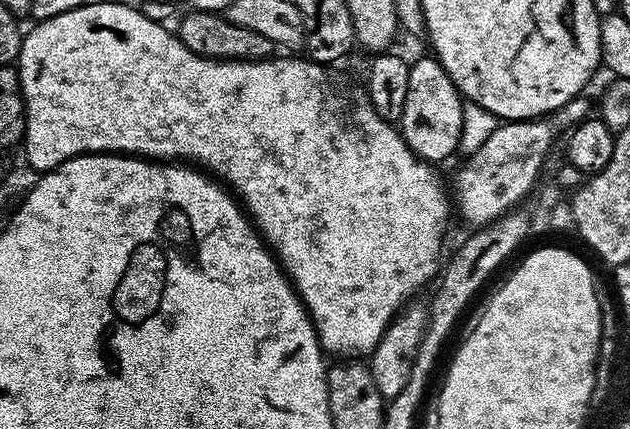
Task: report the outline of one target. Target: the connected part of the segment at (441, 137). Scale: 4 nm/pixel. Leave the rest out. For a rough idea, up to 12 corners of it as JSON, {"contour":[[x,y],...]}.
{"contour":[[434,56],[410,62],[403,140],[428,163],[459,149],[464,98]]}

